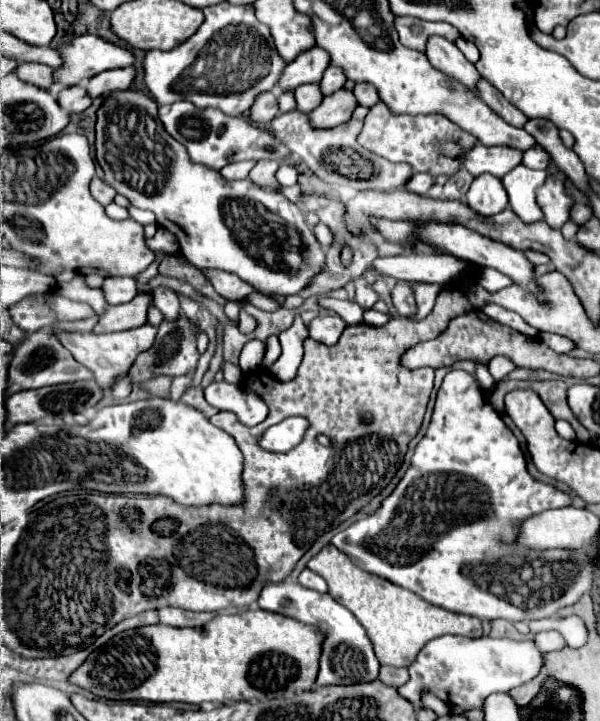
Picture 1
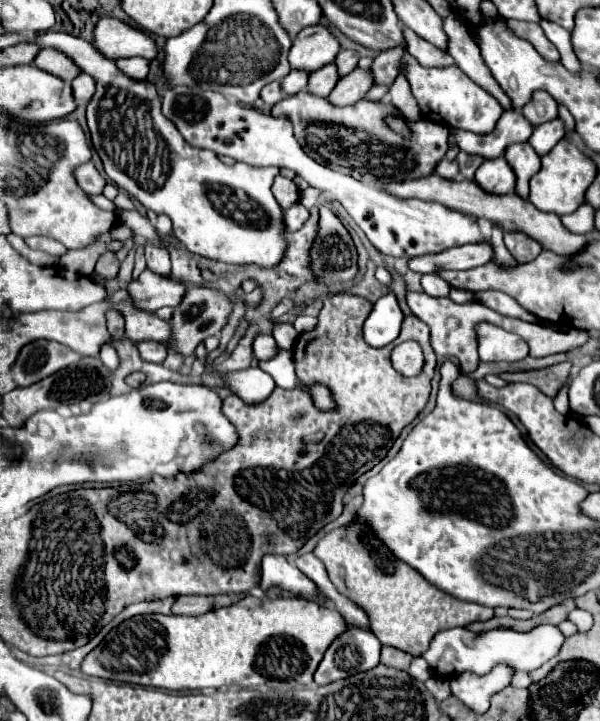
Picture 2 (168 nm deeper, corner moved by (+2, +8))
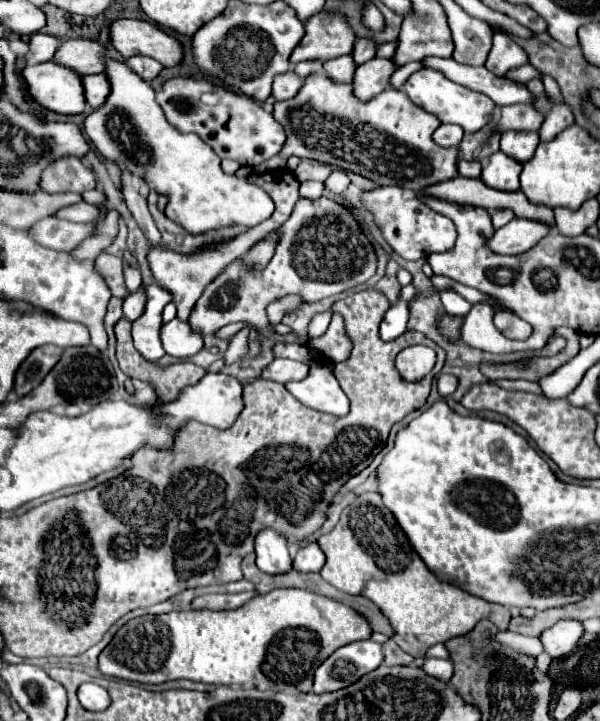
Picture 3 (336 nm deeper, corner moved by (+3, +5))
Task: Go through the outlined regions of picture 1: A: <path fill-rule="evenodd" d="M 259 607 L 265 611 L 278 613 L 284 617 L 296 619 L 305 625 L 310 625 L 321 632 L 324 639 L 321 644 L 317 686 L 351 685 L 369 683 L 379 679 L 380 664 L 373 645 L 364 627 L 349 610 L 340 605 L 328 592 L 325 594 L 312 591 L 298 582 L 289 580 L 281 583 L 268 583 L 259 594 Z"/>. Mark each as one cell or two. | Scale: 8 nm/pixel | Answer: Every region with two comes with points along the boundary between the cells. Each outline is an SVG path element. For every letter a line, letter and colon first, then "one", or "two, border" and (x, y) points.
A: one

